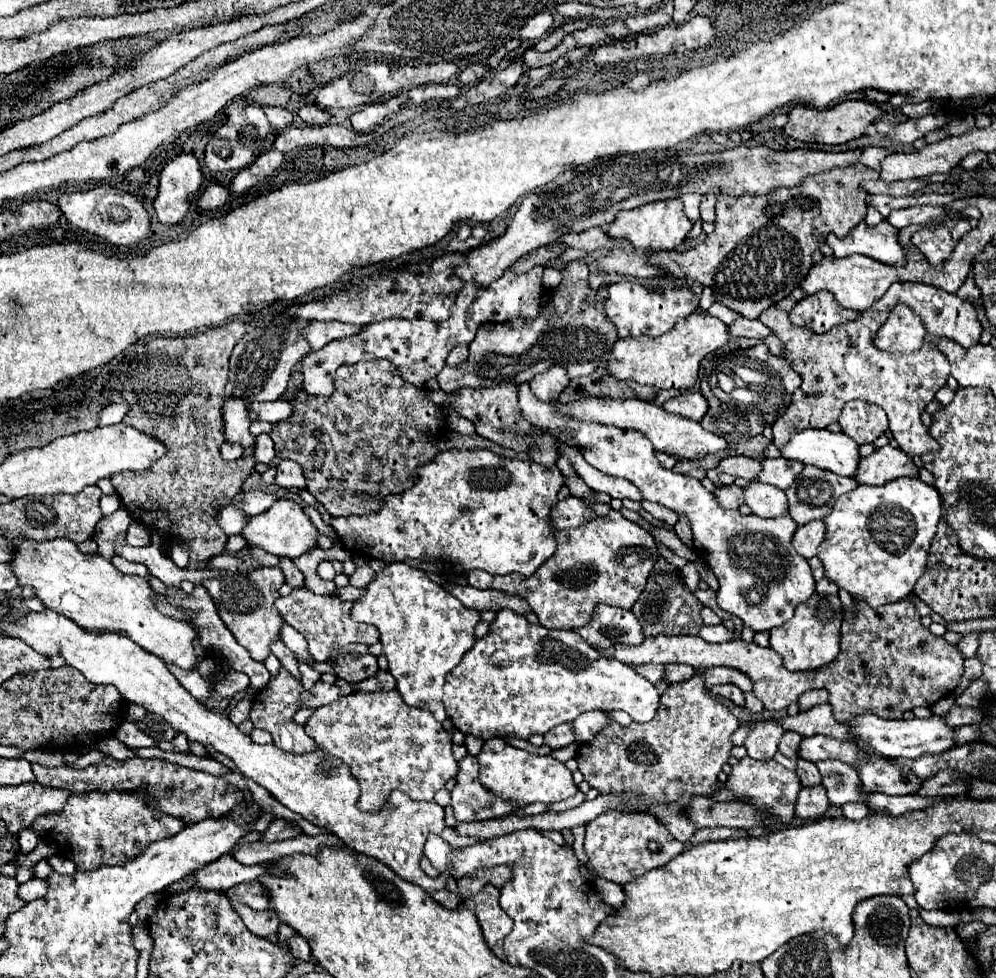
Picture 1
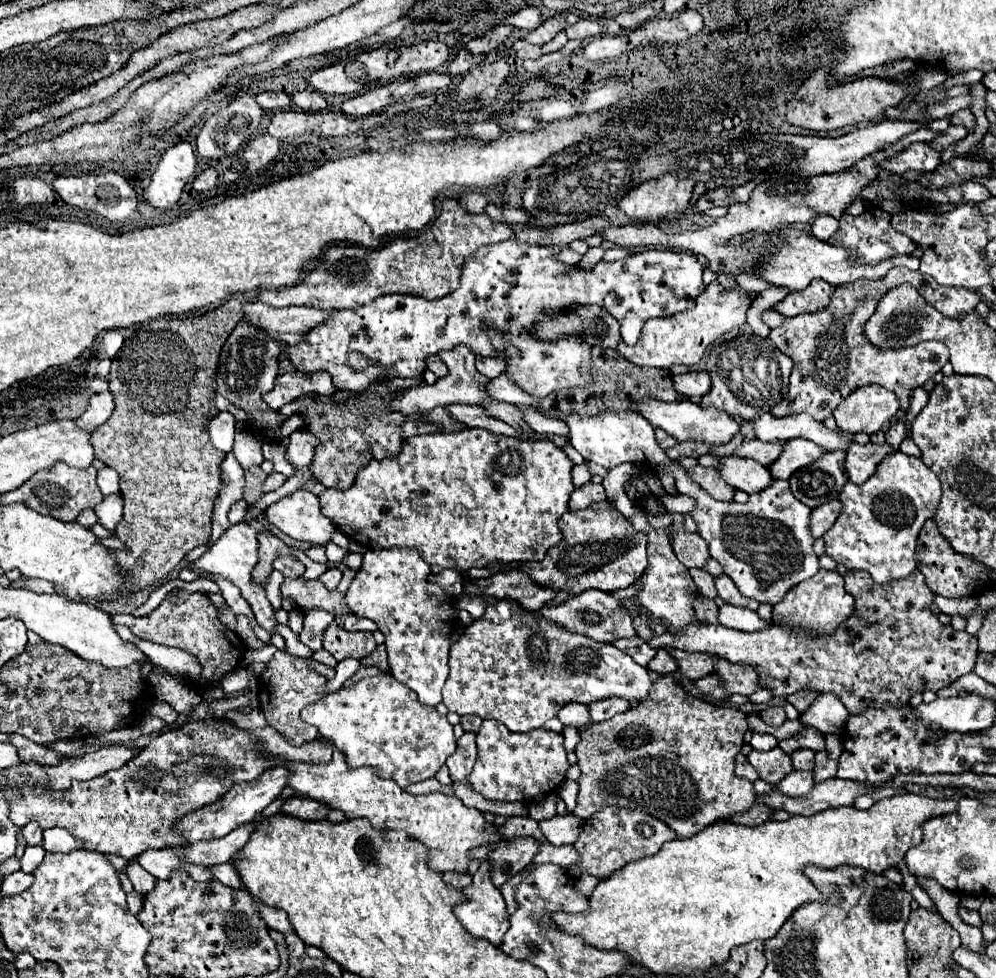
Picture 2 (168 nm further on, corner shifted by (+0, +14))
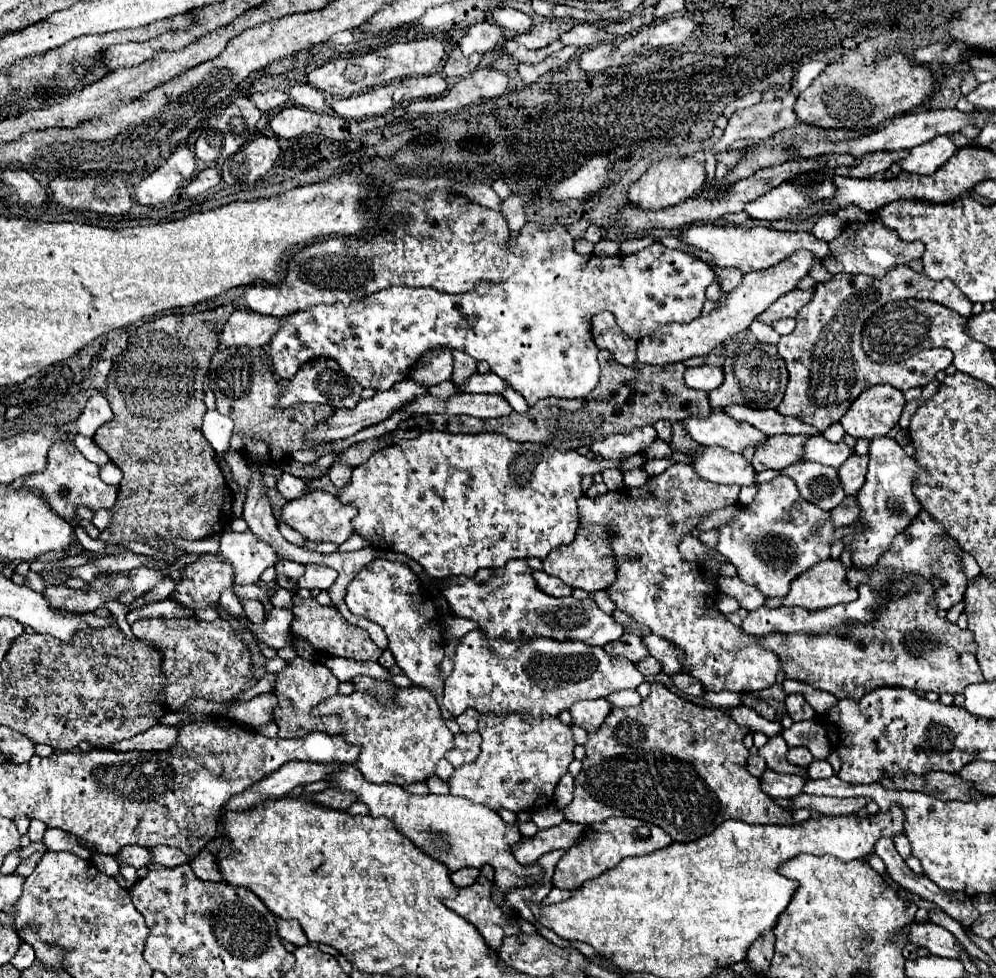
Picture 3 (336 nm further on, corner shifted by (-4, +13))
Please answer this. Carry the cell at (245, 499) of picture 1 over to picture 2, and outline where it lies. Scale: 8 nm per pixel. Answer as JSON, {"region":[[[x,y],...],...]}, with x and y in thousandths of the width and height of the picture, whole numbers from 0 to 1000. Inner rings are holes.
{"region":[[[273,483],[273,485],[271,485],[267,491],[265,491],[265,501],[267,501],[267,503],[273,503],[273,501],[281,499],[285,493],[287,493],[287,487],[285,487],[285,485]]]}

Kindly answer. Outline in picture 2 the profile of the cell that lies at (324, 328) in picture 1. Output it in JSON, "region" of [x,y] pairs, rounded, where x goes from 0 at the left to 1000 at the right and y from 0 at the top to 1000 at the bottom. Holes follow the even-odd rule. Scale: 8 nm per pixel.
{"region":[[[249,309],[243,313],[245,327],[283,352],[299,352],[303,342],[307,342],[317,331],[325,329],[333,317],[319,317],[309,313],[289,313],[273,315],[263,309]]]}

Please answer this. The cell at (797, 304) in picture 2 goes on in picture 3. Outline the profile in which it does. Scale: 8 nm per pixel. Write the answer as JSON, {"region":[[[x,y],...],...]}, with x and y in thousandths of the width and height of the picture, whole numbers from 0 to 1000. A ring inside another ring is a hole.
{"region":[[[813,293],[813,296],[809,296],[809,298],[793,298],[793,300],[789,300],[789,302],[785,302],[783,306],[779,306],[761,326],[765,328],[765,330],[771,330],[771,332],[775,332],[777,328],[781,328],[781,326],[785,326],[785,324],[799,324],[799,320],[809,312],[809,310],[813,310],[815,308],[815,304],[817,304],[817,293]]]}

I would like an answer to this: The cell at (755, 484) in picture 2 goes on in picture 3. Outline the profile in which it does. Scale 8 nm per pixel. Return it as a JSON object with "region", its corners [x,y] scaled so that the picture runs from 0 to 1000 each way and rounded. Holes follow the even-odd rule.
{"region":[[[711,457],[705,463],[697,463],[695,467],[697,480],[705,490],[725,496],[759,496],[759,482],[745,463]]]}

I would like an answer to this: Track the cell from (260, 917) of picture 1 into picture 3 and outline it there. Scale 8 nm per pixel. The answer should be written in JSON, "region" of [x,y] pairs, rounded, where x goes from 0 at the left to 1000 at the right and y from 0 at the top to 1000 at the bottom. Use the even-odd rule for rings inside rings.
{"region":[[[279,940],[279,956],[295,966],[307,966],[309,960],[297,940]]]}

